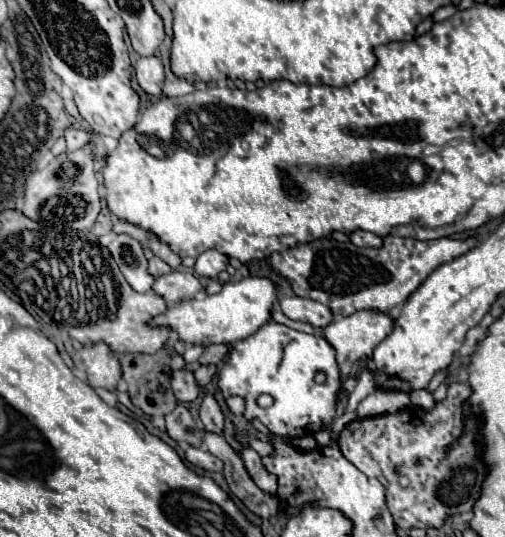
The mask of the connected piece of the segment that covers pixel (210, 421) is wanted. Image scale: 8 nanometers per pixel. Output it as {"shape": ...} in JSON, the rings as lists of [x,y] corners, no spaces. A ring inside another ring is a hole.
{"shape":[[[207,393],[203,397],[203,403],[201,403],[201,421],[205,425],[207,431],[215,431],[215,433],[221,433],[223,429],[223,413],[221,413],[221,407],[217,403],[217,399]]]}

